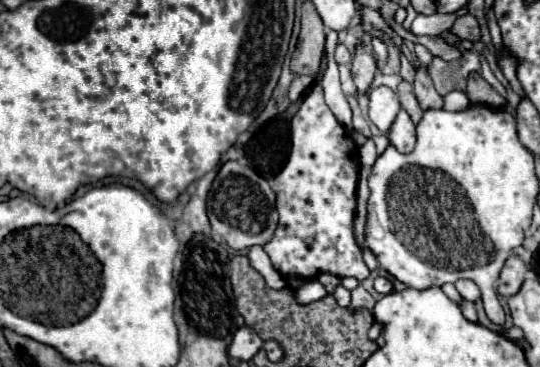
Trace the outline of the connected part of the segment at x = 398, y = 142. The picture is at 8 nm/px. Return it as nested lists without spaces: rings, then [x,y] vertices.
[[[403,109],[399,111],[397,119],[393,121],[393,125],[389,129],[389,141],[401,153],[409,153],[415,147],[415,125]]]

